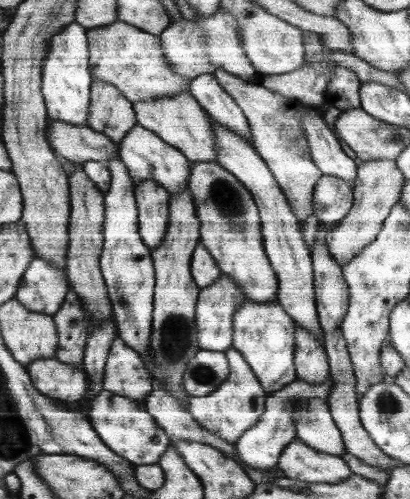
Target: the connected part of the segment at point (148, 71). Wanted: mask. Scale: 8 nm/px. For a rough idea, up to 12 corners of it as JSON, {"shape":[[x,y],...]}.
{"shape":[[87,30],[93,78],[134,104],[189,92],[160,36]]}

